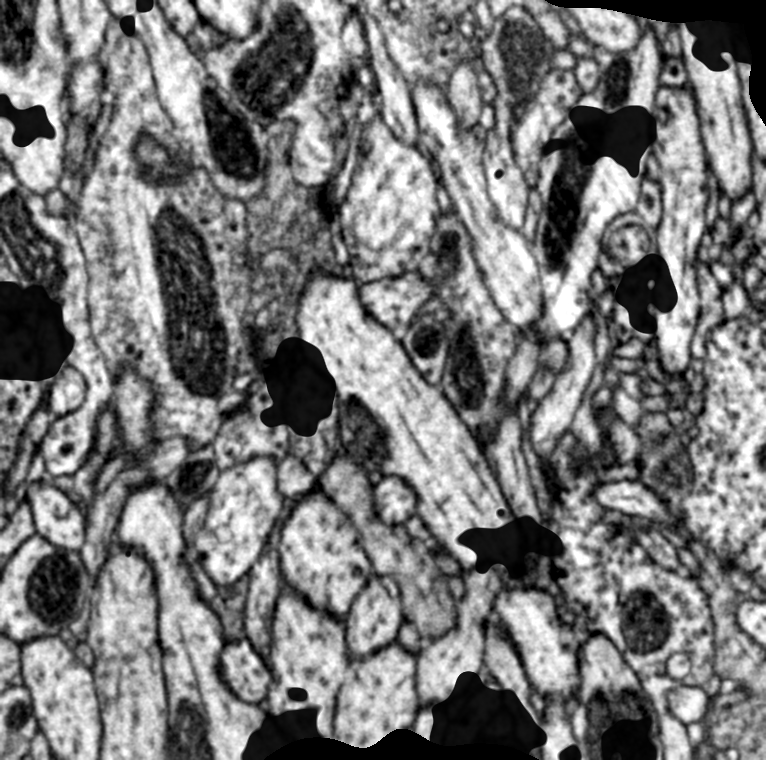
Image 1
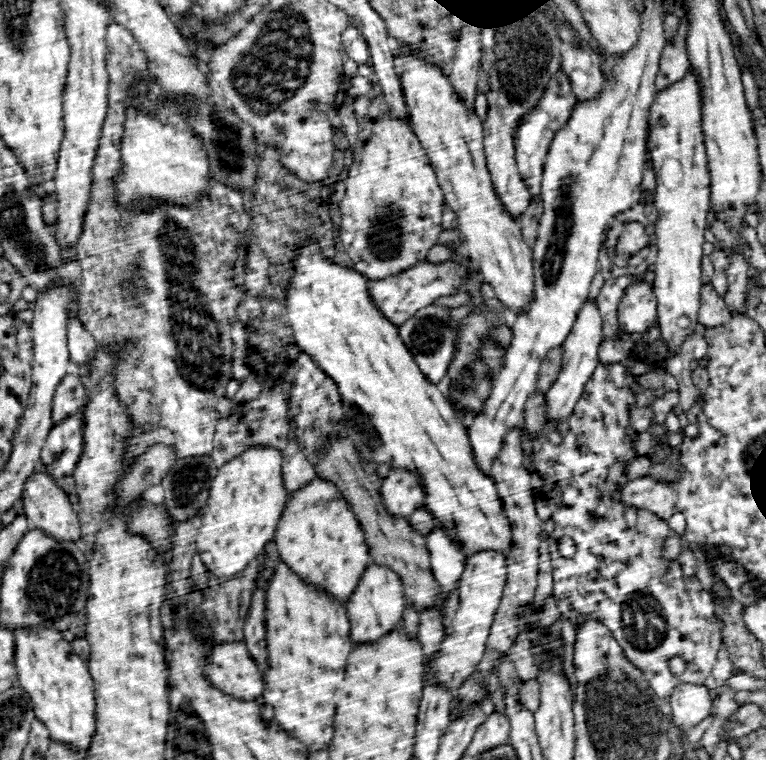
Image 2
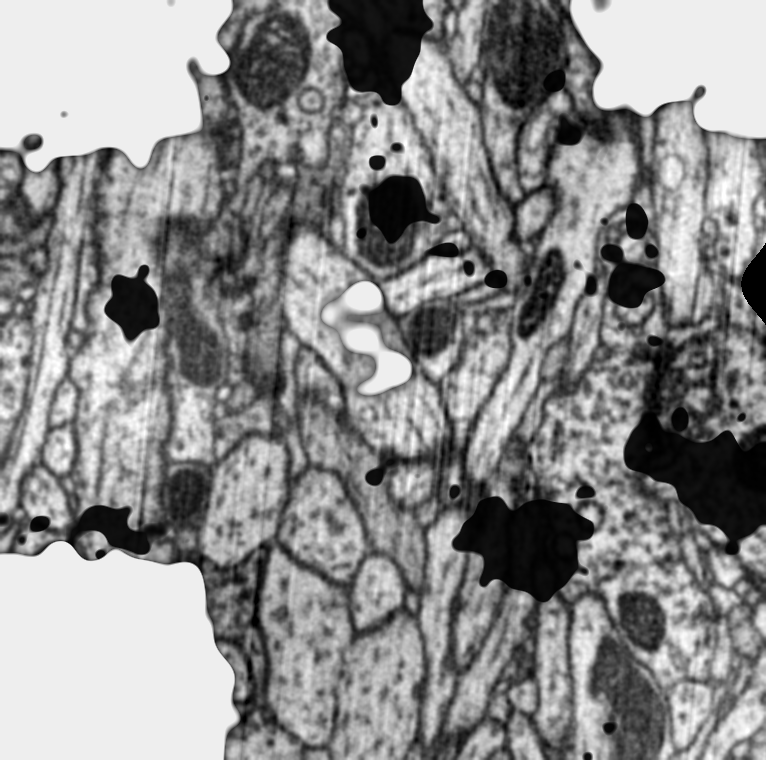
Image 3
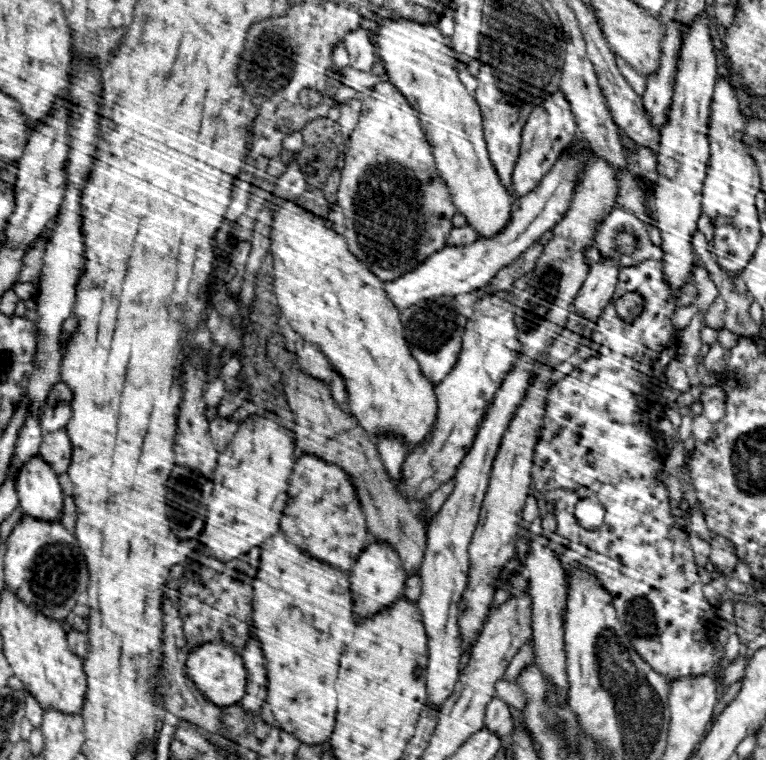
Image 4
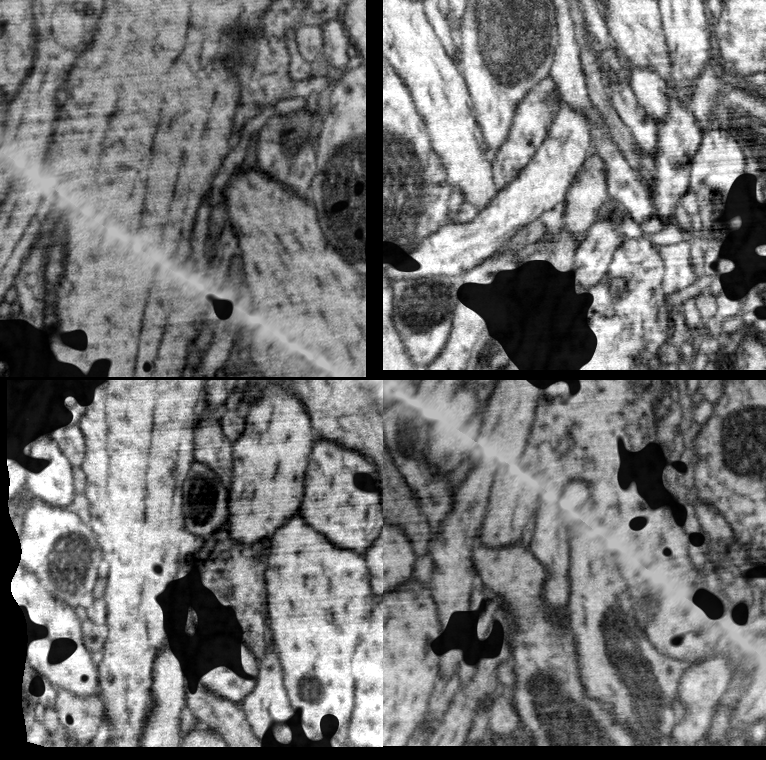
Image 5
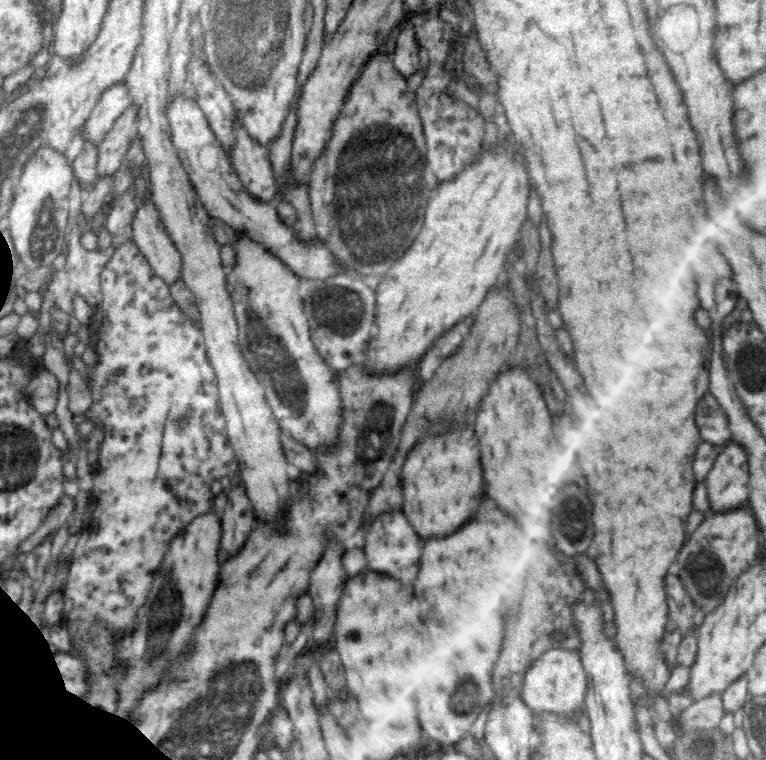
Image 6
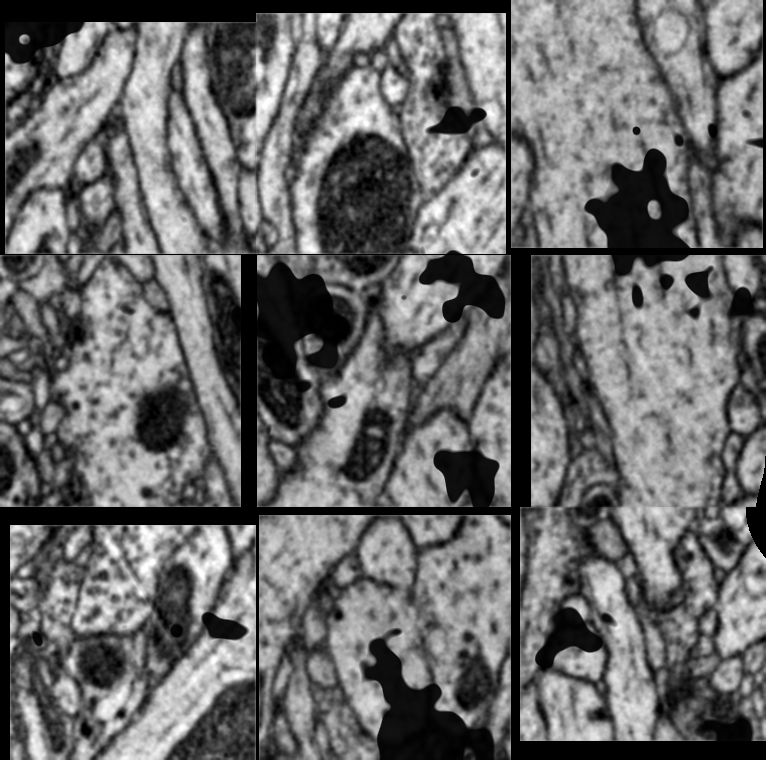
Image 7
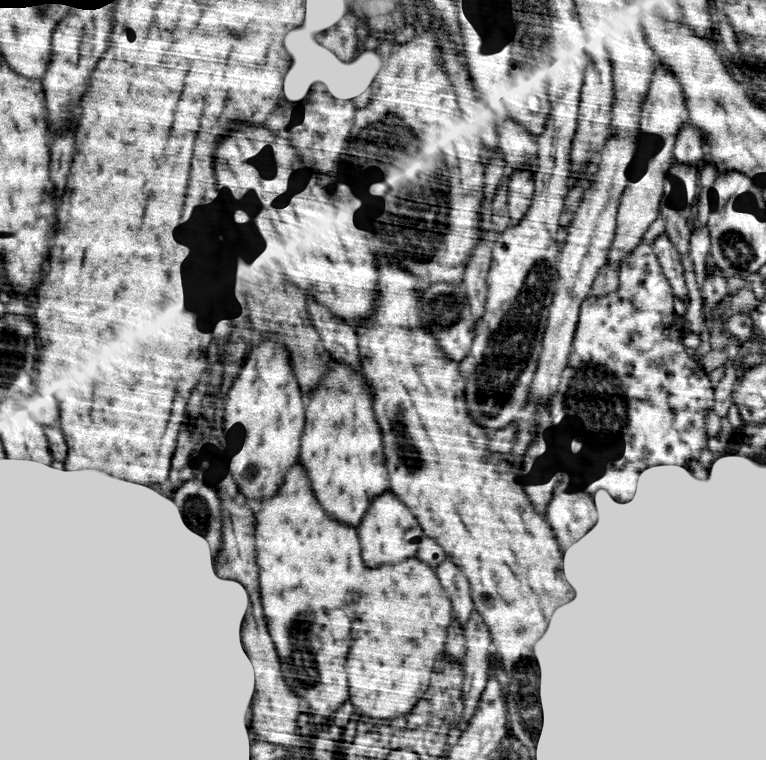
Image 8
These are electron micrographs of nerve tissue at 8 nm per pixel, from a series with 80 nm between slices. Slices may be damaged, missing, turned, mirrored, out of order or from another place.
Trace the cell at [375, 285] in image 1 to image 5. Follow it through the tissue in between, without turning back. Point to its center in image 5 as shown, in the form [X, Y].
[456, 248]

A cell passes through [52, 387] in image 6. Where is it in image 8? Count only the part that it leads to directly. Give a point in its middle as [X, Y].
[762, 394]

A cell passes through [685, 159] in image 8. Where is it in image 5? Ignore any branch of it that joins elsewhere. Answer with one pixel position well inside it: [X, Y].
[652, 93]

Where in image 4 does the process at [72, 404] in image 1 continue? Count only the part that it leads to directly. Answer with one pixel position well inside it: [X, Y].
[57, 410]

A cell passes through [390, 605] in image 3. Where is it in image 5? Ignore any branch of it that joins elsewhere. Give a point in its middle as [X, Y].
[387, 559]

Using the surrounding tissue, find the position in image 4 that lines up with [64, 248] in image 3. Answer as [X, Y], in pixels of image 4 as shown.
[64, 248]

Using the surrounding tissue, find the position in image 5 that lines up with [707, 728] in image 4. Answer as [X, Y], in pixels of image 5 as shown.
[716, 720]

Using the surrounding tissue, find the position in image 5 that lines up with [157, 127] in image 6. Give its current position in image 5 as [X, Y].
[605, 119]

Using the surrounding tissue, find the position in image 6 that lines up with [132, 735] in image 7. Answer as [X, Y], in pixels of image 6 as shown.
[129, 708]

